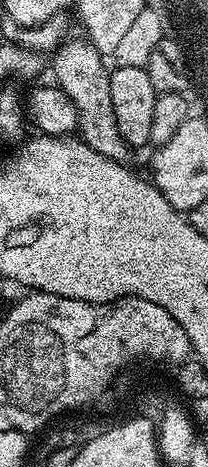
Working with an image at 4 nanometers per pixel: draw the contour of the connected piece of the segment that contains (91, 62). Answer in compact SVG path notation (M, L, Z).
M70 38L56 48L57 56L51 59L51 71L56 86L75 105L77 110L77 131L81 142L86 143L95 153L99 153L108 159L124 160L127 144L119 133L119 127L115 125L115 109L111 109L111 85L107 74L106 60L97 51L95 45L88 38Z

